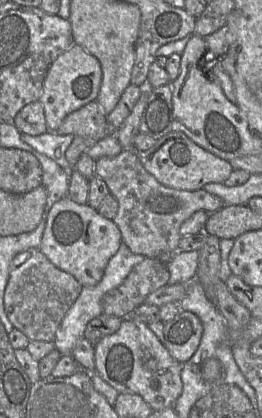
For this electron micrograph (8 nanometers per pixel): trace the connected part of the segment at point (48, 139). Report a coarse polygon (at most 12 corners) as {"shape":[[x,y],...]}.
{"shape":[[21,133],[36,152],[48,156],[70,176],[73,169],[65,152],[74,135]]}

